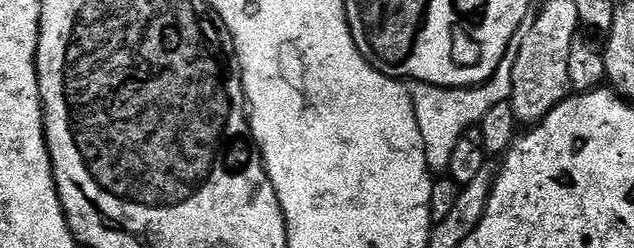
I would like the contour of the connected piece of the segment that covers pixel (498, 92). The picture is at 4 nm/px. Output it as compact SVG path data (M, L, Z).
M526 27L517 28L492 78L481 85L473 85L470 88L441 88L429 83L421 83L418 80L409 80L404 83L415 112L419 134L423 140L427 164L432 173L446 173L451 160L451 152L455 148L458 137L465 131L476 127L491 108L501 106L508 101L516 55L519 54L525 33Z

